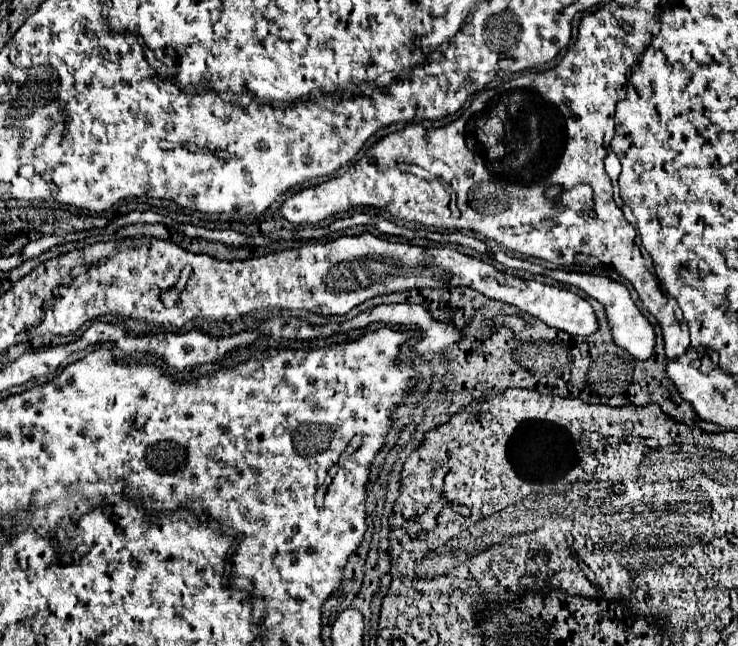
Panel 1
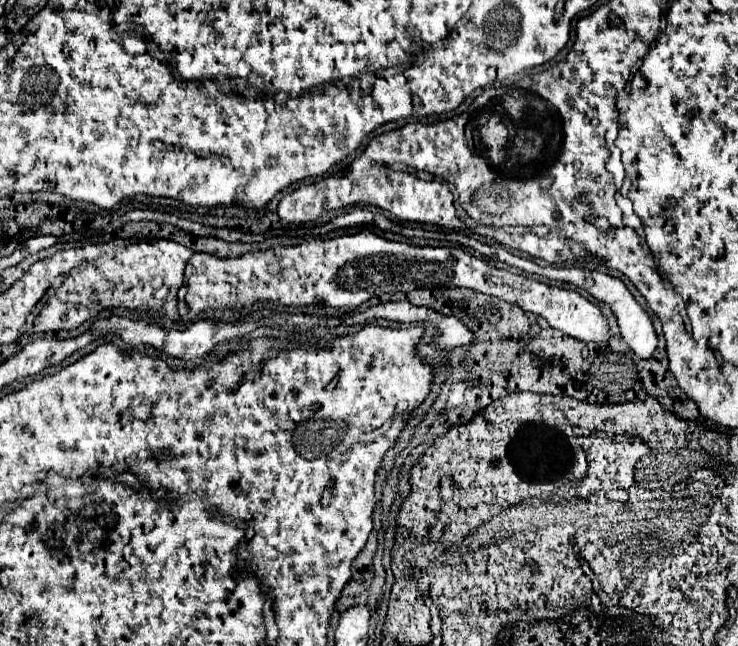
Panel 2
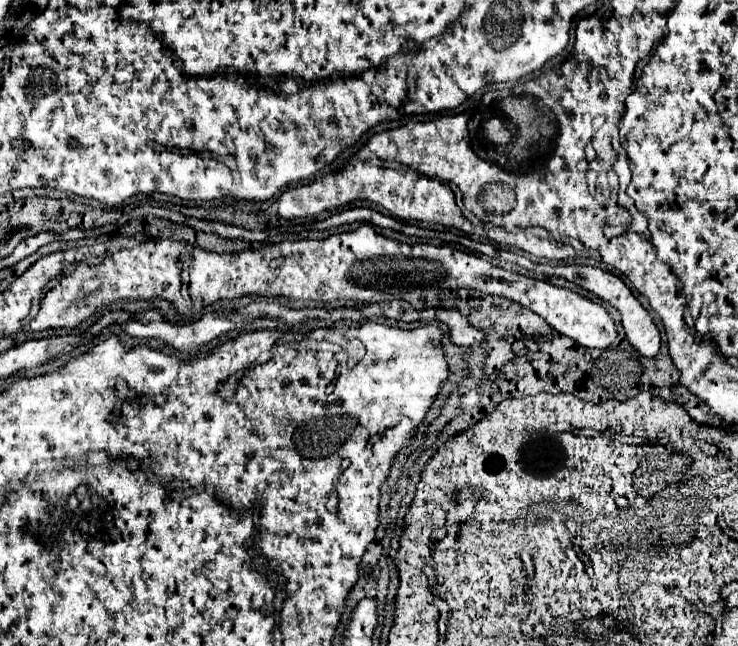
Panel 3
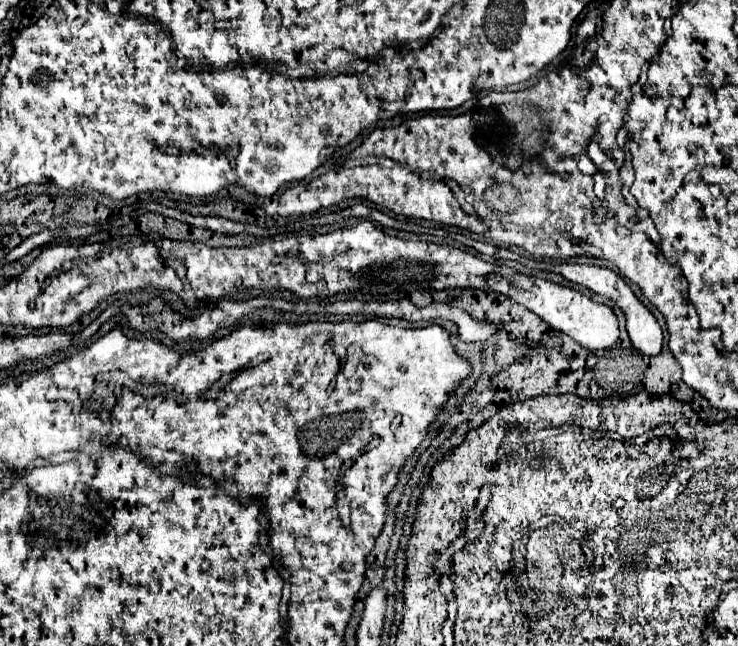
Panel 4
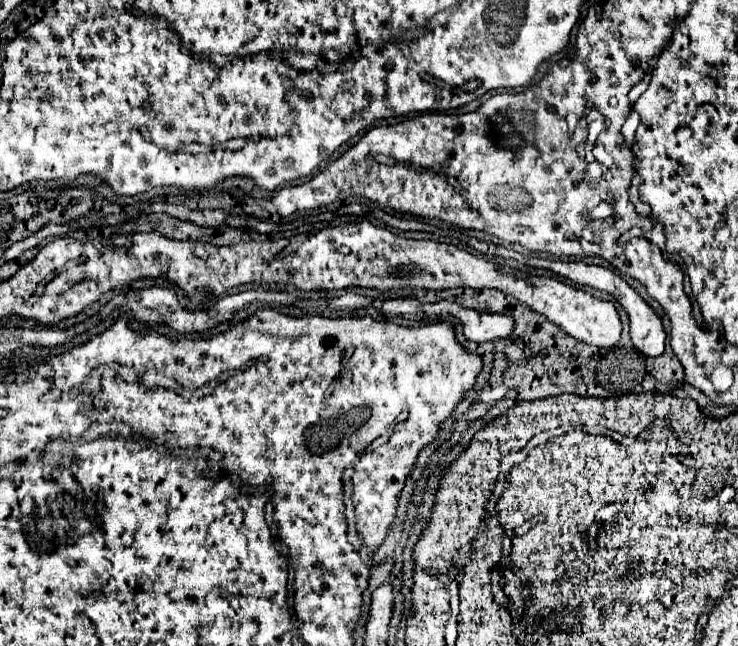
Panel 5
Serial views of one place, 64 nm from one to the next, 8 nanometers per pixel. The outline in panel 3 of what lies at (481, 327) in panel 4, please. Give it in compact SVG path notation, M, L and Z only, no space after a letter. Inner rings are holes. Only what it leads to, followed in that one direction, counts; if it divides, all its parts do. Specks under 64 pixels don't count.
M440 310L440 316L444 312L444 324L450 330L450 342L456 346L476 346L482 340L482 330L476 330L468 324L468 320L456 312Z

